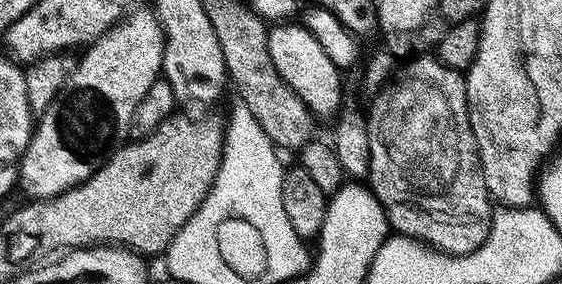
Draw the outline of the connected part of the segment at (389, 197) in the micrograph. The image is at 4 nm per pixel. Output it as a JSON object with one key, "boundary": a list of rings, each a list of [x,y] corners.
{"boundary":[[[421,53],[418,59],[411,60],[403,69],[401,67],[392,82],[381,87],[371,101],[373,104],[367,107],[371,145],[367,183],[383,205],[390,228],[398,235],[418,239],[434,251],[444,251],[447,255],[466,255],[479,249],[489,236],[495,207],[481,172],[471,129],[465,75],[432,54]]]}

